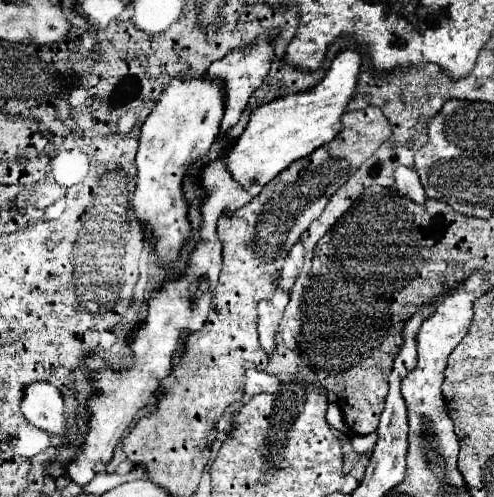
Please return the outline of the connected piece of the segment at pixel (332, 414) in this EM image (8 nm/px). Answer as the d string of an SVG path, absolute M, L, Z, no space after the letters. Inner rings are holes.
M329 404L329 410L327 410L327 414L325 414L325 420L327 420L327 424L329 424L331 428L339 430L341 434L347 434L347 432L349 432L347 424L343 424L343 414L339 412L339 406L337 406L337 404Z

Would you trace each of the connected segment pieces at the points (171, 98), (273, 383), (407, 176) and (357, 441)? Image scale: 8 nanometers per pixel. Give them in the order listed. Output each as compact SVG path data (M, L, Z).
M173 78L169 86L159 94L155 108L147 116L143 128L141 128L141 138L139 138L139 152L135 158L137 164L137 190L133 198L135 214L141 222L141 228L149 232L155 240L155 252L163 264L171 264L179 258L183 242L191 236L191 226L187 220L187 202L183 198L183 178L187 168L199 158L205 156L207 150L211 148L215 136L219 134L223 110L225 110L225 84L219 78L187 78L179 80Z
M247 370L247 380L245 380L245 394L247 396L255 396L261 392L267 394L275 394L281 386L281 380L267 374L267 372L259 372L259 370Z
M407 166L395 168L395 188L419 204L427 200L427 194L423 192L423 186L419 184L419 176L413 168Z
M373 432L373 434L367 434L367 436L353 436L351 444L353 444L353 448L355 448L357 454L367 454L367 452L371 452L375 448L377 434Z

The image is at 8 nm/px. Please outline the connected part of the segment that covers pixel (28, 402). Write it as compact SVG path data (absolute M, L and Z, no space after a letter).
M33 382L25 388L21 412L31 424L49 434L63 436L67 432L63 396L49 382Z

